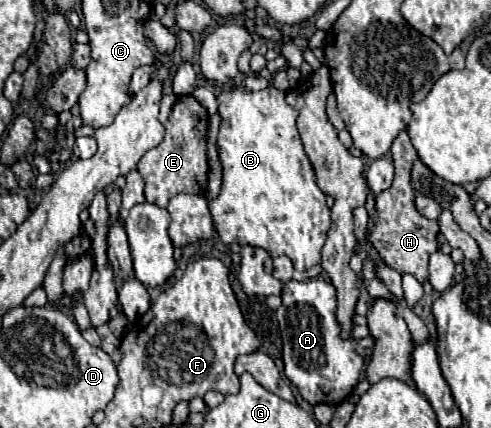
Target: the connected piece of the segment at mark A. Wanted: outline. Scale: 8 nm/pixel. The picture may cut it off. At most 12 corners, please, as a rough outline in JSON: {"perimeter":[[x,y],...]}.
{"perimeter":[[289,280],[277,320],[285,376],[339,406],[363,358],[341,340],[335,286]]}

